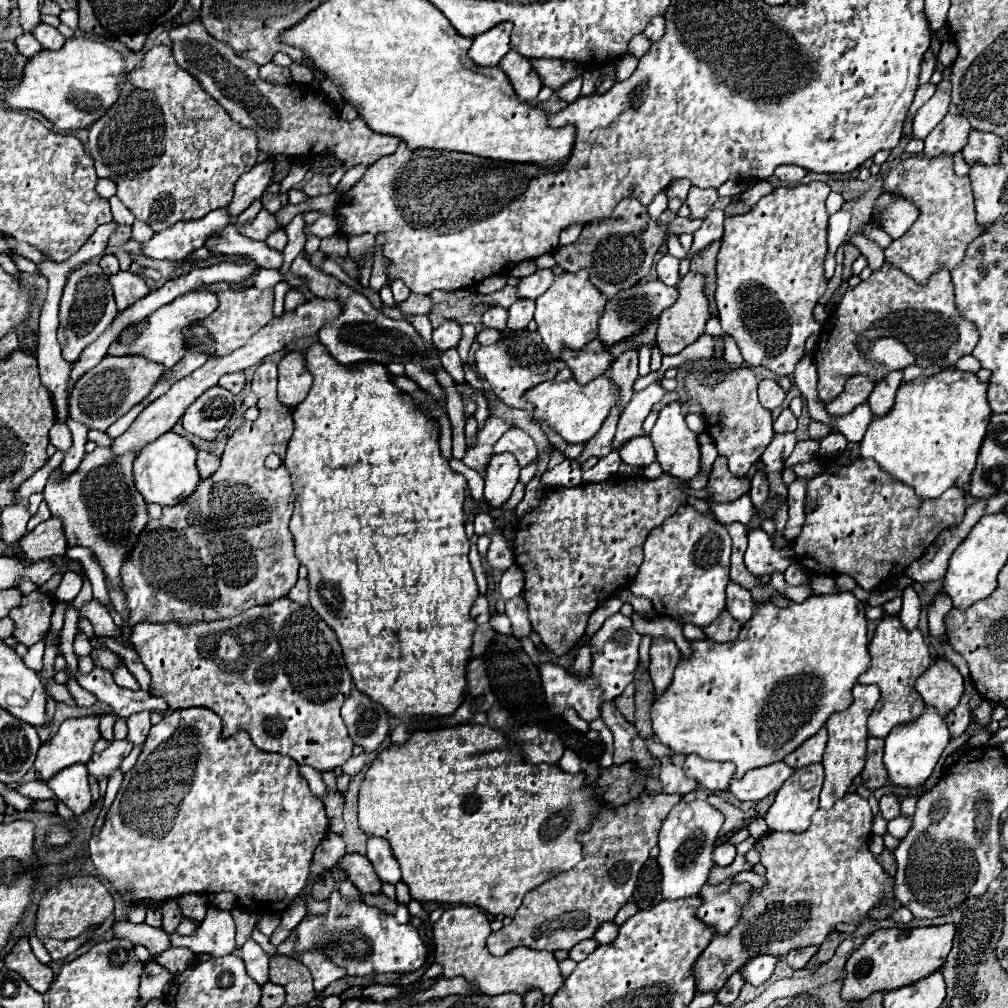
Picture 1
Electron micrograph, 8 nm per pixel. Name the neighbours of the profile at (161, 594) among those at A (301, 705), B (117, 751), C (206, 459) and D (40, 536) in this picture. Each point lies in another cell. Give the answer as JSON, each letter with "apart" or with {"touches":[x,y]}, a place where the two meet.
{"A":{"touches":[209,620]},"B":"apart","C":{"touches":[215,470]},"D":"apart"}

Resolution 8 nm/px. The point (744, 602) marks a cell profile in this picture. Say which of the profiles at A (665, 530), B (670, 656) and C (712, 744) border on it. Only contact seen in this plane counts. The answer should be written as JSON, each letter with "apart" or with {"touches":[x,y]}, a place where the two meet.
{"A":{"touches":[725,594]},"B":"apart","C":{"touches":[752,614]}}

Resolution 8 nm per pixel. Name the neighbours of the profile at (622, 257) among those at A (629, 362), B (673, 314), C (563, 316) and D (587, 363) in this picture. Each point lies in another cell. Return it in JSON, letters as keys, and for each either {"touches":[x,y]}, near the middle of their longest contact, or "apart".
{"A":"apart","B":"apart","C":{"touches":[590,280]},"D":"apart"}

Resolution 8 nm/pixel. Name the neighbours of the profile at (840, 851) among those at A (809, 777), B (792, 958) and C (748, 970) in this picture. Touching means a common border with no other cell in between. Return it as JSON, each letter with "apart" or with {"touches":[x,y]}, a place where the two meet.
{"A":{"touches":[794,831]},"B":{"touches":[800,947]},"C":{"touches":[756,955]}}

